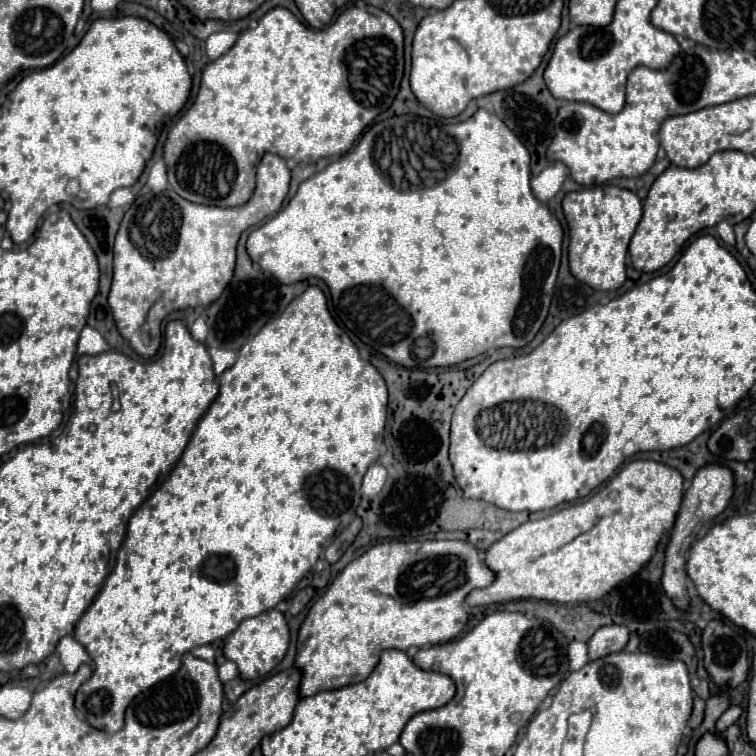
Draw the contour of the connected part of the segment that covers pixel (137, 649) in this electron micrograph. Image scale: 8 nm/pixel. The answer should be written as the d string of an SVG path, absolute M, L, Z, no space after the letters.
M308 287L286 307L286 311L278 319L262 327L262 331L238 351L238 361L222 373L220 393L212 401L208 411L202 415L196 429L192 431L192 437L182 457L178 459L176 467L170 471L170 477L130 517L126 539L120 545L116 555L114 571L106 577L100 593L96 595L92 605L86 609L86 613L80 617L80 621L74 627L76 641L86 647L88 655L94 661L92 677L76 691L78 717L86 719L92 727L100 731L106 731L106 733L120 731L124 725L124 711L128 703L138 693L174 675L180 669L180 661L184 653L200 645L214 643L216 639L224 639L240 625L240 621L274 609L284 597L294 592L300 579L318 561L322 549L330 543L334 533L342 525L352 521L356 515L356 507L360 503L362 477L370 467L370 463L376 463L380 457L380 445L383 445L384 423L386 423L386 403L388 403L388 391L382 375L376 371L376 367L370 361L364 361L360 357L356 345L336 325L336 321L328 311L326 297L318 287Z

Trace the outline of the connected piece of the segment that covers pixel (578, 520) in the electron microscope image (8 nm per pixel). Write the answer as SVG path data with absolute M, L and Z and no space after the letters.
M630 461L590 499L566 507L548 517L526 521L486 551L484 563L494 573L494 581L486 589L474 589L466 597L468 605L506 603L516 599L540 599L560 604L589 602L604 597L618 583L636 575L654 555L664 529L674 525L682 505L682 475L656 461Z

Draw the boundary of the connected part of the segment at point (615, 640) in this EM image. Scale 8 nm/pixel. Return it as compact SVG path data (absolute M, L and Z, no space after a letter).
M624 625L600 627L588 643L588 657L594 661L598 657L604 657L606 653L622 651L628 643L628 637L630 637L630 631Z

